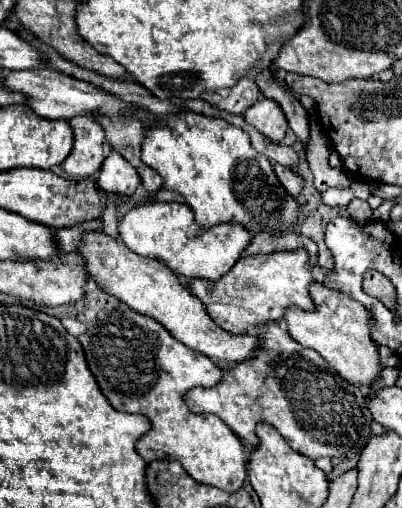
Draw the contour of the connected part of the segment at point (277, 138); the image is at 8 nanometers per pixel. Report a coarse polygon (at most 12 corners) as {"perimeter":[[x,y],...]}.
{"perimeter":[[257,100],[243,112],[247,124],[281,142],[289,128],[279,102]]}

